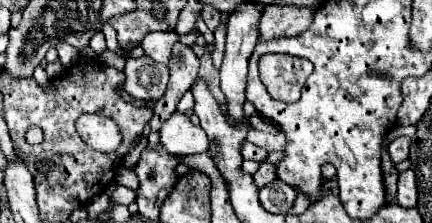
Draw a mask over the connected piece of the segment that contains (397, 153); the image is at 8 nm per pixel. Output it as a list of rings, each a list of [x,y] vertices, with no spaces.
[[[408,136],[396,138],[396,140],[388,146],[390,160],[392,160],[394,164],[400,164],[402,160],[406,160],[406,158],[408,158],[408,148],[410,148],[410,138],[408,138]]]

